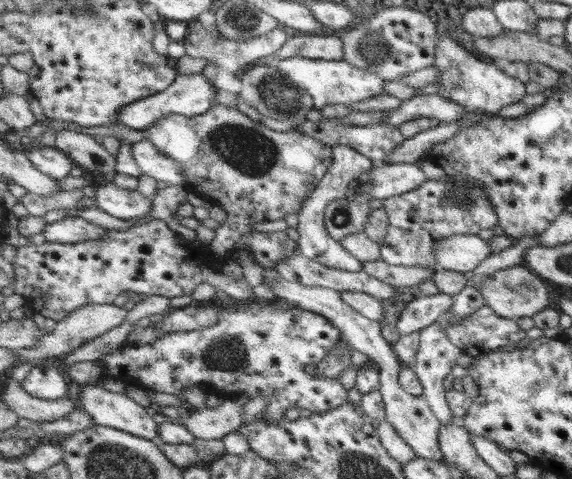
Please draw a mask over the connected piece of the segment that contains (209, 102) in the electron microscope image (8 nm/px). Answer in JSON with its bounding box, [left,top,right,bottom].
[117,73,218,130]

